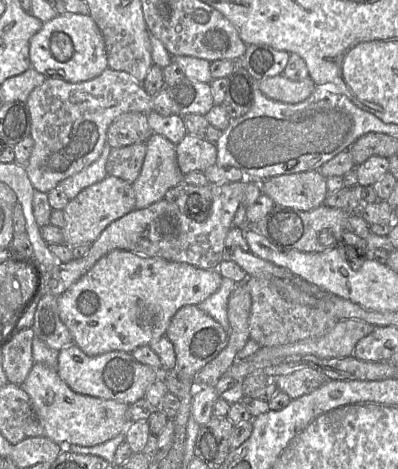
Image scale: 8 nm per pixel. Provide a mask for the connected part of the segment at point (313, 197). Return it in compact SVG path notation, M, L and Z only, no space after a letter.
M318 170L275 176L260 183L262 193L269 196L276 206L299 211L319 207L328 195L326 178Z

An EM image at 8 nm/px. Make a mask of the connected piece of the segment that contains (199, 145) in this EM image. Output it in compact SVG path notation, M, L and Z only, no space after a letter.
M189 133L176 145L176 154L183 175L193 171L204 172L217 161L216 144Z

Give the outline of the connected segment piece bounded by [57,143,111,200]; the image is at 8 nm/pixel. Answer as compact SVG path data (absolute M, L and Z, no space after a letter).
M106 143L102 153L93 163L80 172L64 179L57 187L71 200L83 189L102 181L108 175L106 161L110 151L111 147Z

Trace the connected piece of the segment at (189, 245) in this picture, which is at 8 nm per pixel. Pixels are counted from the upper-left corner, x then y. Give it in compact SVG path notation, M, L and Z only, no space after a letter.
M249 179L238 182L211 185L212 208L208 219L196 222L190 219L177 205L162 199L148 207L134 209L110 223L90 245L89 251L79 259L57 262L52 267L43 266L44 289L59 297L107 253L116 250L131 251L143 256L190 264L205 270L215 270L227 259L225 239L233 226L233 217L241 205Z

